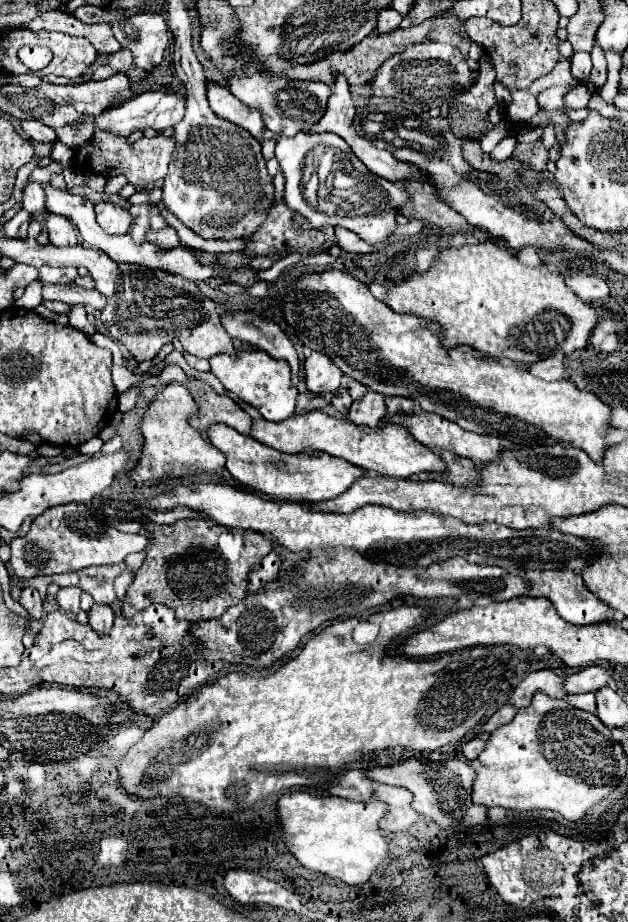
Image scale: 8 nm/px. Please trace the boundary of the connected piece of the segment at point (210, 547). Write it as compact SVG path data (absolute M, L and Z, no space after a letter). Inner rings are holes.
M188 519L174 525L148 521L144 527L150 537L148 557L134 573L134 581L122 597L124 617L134 617L152 603L170 605L182 621L220 617L228 607L244 599L252 565L272 551L272 541L266 535L222 527L208 519Z

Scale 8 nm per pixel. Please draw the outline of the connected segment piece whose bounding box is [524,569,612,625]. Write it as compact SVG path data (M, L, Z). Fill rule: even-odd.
M524 569L524 577L530 583L532 597L548 597L558 614L566 621L575 625L590 625L604 619L612 619L610 607L598 601L594 593L590 593L582 579L564 579L564 577L578 577L572 571L540 571L540 569ZM544 573L544 575L542 575Z

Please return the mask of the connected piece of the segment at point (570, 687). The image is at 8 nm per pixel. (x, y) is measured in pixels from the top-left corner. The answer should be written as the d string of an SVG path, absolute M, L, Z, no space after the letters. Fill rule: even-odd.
M598 665L586 667L582 671L576 671L574 675L568 675L564 679L564 691L570 693L588 693L588 691L598 691L606 687L612 681L608 671L602 671Z

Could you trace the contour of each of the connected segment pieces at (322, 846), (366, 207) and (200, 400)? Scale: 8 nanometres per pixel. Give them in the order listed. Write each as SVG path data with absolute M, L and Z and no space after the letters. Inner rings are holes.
M308 791L284 793L276 801L278 825L284 831L288 851L310 871L342 879L348 885L362 885L372 871L386 859L388 845L380 835L378 821L384 817L386 805L378 799L354 803L348 799L312 795Z
M296 133L296 137L280 137L276 143L276 159L280 161L280 167L286 177L286 205L304 215L314 227L330 223L332 227L344 227L354 231L366 243L378 243L394 231L394 217L398 213L398 207L408 201L408 193L402 187L370 173L352 153L350 145L336 133Z
M166 365L160 373L160 377L170 379L170 381L180 381L188 387L192 399L196 401L196 419L192 419L192 427L198 429L200 433L206 431L214 423L226 423L228 427L234 427L242 435L250 435L250 425L252 417L244 413L230 397L218 395L206 381L188 377L182 369L174 365Z

